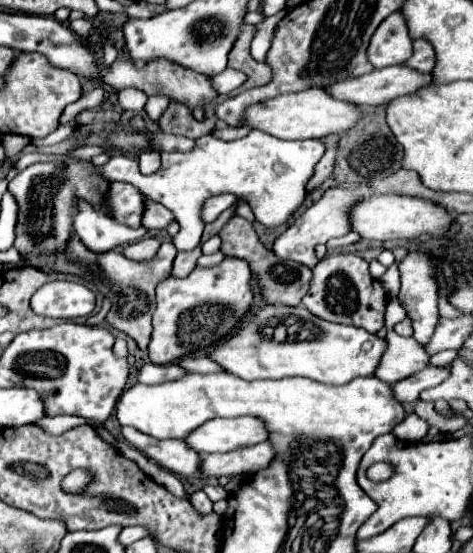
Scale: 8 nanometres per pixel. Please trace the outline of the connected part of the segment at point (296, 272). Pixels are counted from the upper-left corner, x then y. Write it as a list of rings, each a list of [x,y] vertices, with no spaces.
[[[232,217],[228,221],[228,225],[224,225],[224,229],[220,231],[220,237],[222,237],[222,247],[220,251],[226,255],[226,257],[238,257],[238,259],[244,259],[248,265],[250,265],[250,271],[252,275],[256,277],[258,285],[262,287],[262,299],[266,303],[280,303],[280,305],[300,305],[302,297],[306,295],[308,291],[308,283],[310,283],[310,277],[312,277],[312,271],[296,261],[284,261],[284,259],[278,259],[274,255],[274,251],[266,249],[256,231],[252,229],[252,223],[242,219],[242,217]]]

